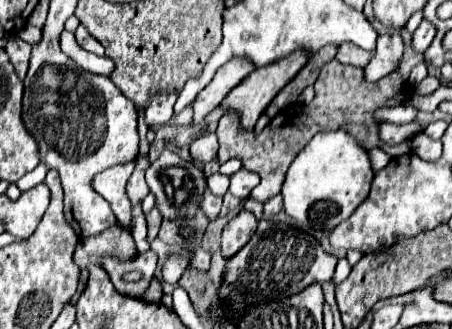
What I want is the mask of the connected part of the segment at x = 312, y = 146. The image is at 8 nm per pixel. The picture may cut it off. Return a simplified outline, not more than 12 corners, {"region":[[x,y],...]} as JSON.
{"region":[[316,133],[292,161],[288,217],[332,231],[368,197],[366,149]]}

